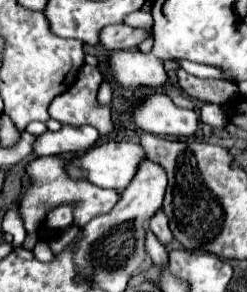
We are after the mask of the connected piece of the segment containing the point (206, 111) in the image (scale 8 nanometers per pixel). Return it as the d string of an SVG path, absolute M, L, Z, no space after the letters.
M204 103L202 109L200 109L200 119L204 125L210 125L210 127L216 127L216 129L224 129L228 125L228 119L226 115L222 113L222 109L218 105L212 105L212 103Z

